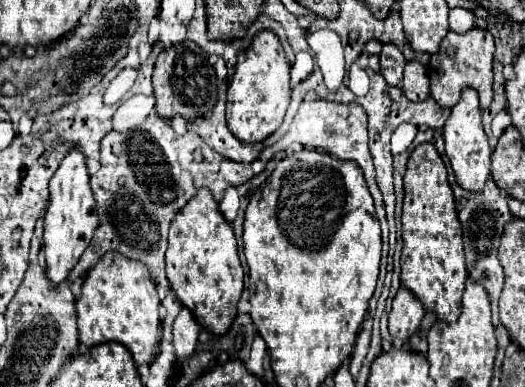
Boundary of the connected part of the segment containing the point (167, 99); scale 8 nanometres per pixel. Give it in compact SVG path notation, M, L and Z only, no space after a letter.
M190 40L176 44L158 56L152 84L154 84L156 110L158 110L158 116L164 120L172 120L178 114L190 122L190 120L208 116L210 110L214 108L214 102L218 102L218 86L216 86L218 78L216 78L212 60Z

